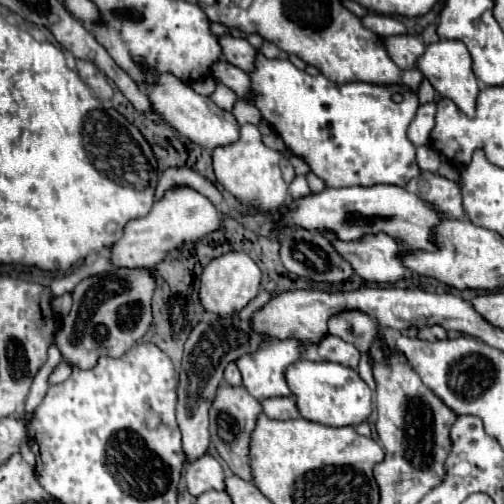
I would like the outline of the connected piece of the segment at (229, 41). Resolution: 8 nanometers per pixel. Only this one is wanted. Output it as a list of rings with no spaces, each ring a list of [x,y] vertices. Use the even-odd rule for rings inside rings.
[[[227,33],[227,35],[217,37],[217,41],[221,45],[221,53],[223,53],[225,61],[229,61],[231,65],[235,65],[235,67],[239,67],[243,71],[253,69],[253,59],[255,59],[257,49],[253,49],[247,39],[233,37],[233,35]]]

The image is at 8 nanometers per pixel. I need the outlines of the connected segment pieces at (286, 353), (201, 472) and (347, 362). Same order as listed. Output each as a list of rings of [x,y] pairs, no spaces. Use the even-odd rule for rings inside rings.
[[[271,339],[263,349],[237,359],[243,387],[255,399],[291,395],[285,383],[285,369],[299,359],[299,341]]]
[[[203,455],[195,461],[189,461],[185,465],[185,481],[187,481],[187,491],[193,497],[199,497],[201,493],[215,489],[215,491],[223,491],[223,469],[219,465],[217,459],[213,459],[211,455]]]
[[[327,335],[319,345],[317,345],[317,351],[319,355],[325,359],[325,361],[333,361],[333,363],[341,363],[345,367],[351,367],[355,369],[357,363],[359,363],[359,351],[351,345],[351,343],[345,343],[341,337],[335,337],[335,335]]]

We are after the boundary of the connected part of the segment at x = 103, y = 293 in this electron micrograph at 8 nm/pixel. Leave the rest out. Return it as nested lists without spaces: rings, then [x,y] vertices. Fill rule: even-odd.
[[[113,267],[103,275],[91,275],[83,279],[71,291],[73,307],[69,315],[63,317],[55,335],[61,355],[71,365],[81,369],[91,369],[101,355],[121,357],[147,333],[153,321],[151,297],[155,287],[157,281],[151,269]]]

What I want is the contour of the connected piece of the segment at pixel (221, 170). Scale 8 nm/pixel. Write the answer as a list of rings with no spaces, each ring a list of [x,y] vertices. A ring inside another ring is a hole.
[[[241,125],[239,139],[235,143],[213,149],[213,169],[217,181],[225,187],[225,191],[237,197],[243,205],[251,205],[251,201],[259,201],[263,209],[271,211],[275,209],[275,205],[283,205],[283,201],[287,201],[289,197],[287,183],[281,177],[279,159],[289,158],[291,155],[292,152],[288,148],[283,153],[269,151],[269,147],[265,147],[261,141],[261,133],[257,125]]]

